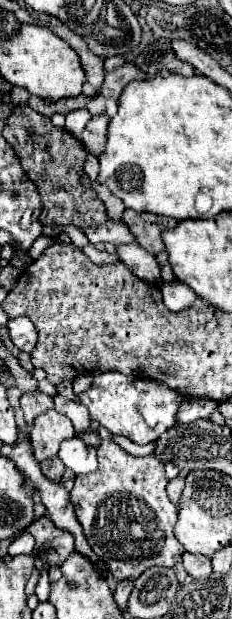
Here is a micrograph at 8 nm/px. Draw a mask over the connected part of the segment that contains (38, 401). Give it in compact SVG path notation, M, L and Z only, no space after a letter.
M32 391L32 393L22 393L22 397L20 397L20 407L22 407L22 411L24 411L26 425L32 427L34 419L36 419L40 413L52 409L54 403L52 403L52 395L44 395L44 393L40 393L40 391Z

